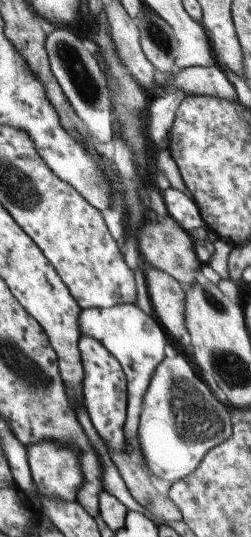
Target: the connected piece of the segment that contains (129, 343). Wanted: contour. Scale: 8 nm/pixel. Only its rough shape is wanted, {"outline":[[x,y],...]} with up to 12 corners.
{"outline":[[133,304],[87,308],[80,332],[100,341],[127,376],[128,456],[142,395],[166,334]]}

